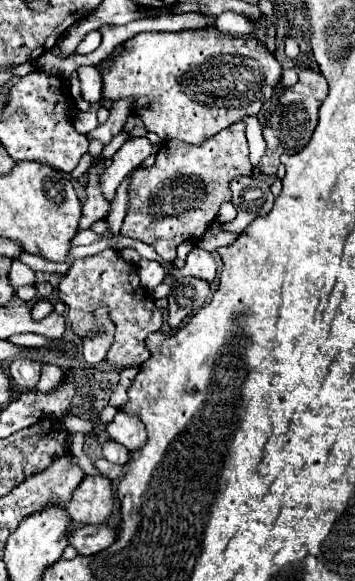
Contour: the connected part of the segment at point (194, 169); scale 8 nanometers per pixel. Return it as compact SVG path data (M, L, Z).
M239 120L223 128L203 144L185 144L181 140L163 142L157 162L151 168L137 168L129 184L129 212L121 226L121 236L137 238L157 250L165 260L175 260L175 248L191 238L201 238L213 224L219 206L231 202L229 180L253 176L245 122Z

